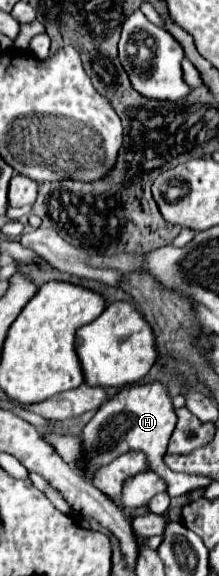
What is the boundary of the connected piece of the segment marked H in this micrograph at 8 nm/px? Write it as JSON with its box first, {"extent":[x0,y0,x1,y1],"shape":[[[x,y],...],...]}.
{"extent":[79,383,195,497],"shape":[[[149,383],[149,385],[133,385],[123,389],[119,395],[109,399],[95,415],[93,419],[83,427],[81,439],[83,439],[83,455],[79,459],[81,473],[87,477],[93,477],[93,473],[109,465],[113,459],[127,451],[143,451],[147,457],[149,467],[159,467],[159,477],[167,483],[167,493],[171,497],[181,495],[195,487],[195,477],[189,477],[185,473],[173,473],[165,461],[163,455],[167,451],[167,441],[175,429],[175,411],[171,397],[167,395],[165,385],[161,383]]]}

